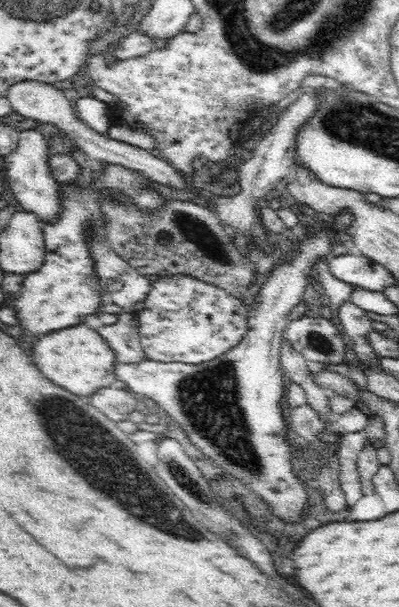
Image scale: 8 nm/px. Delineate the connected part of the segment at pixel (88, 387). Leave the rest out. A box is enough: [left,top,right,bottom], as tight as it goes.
[32,324,118,397]

